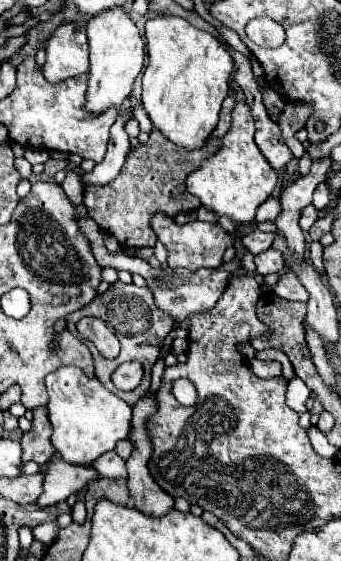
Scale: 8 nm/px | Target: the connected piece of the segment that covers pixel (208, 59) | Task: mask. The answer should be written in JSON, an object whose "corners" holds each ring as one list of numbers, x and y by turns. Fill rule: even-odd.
{"corners":[[157,16,145,26,149,64,143,70,143,108,169,142,187,150,205,146,219,120,221,102,229,94,233,60,209,32,201,32,183,18]]}

